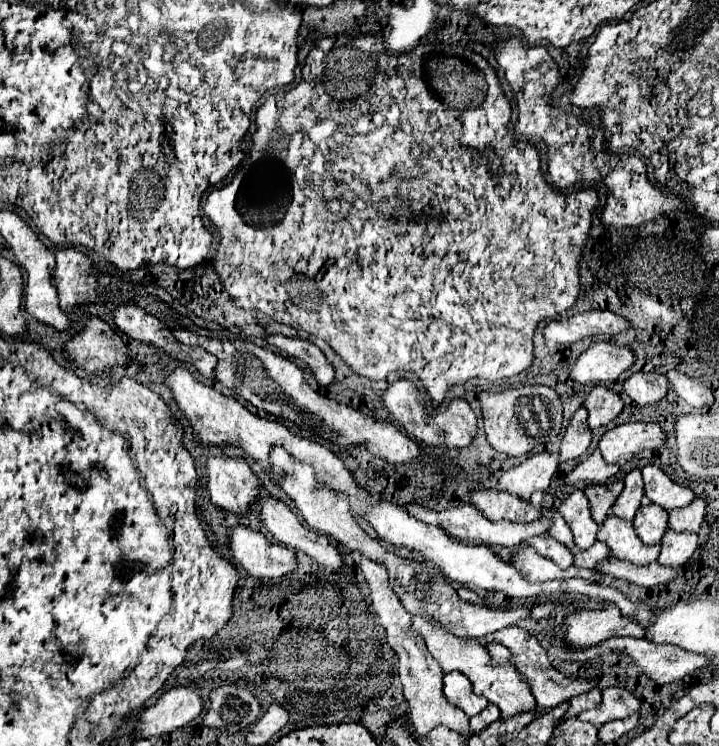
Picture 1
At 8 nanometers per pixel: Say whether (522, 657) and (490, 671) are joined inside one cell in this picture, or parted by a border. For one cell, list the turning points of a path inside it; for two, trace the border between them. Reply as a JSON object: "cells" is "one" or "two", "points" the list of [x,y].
{"cells":"two","points":[[512,662],[530,685],[531,693],[537,702],[537,709]]}

